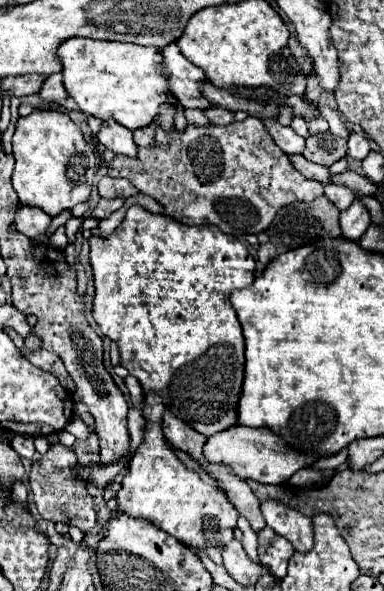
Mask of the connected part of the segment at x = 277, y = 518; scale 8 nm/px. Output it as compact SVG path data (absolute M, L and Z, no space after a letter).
M267 500L265 504L261 504L261 512L267 526L273 528L279 536L285 536L287 540L291 540L297 552L309 552L313 548L311 518L275 500Z

